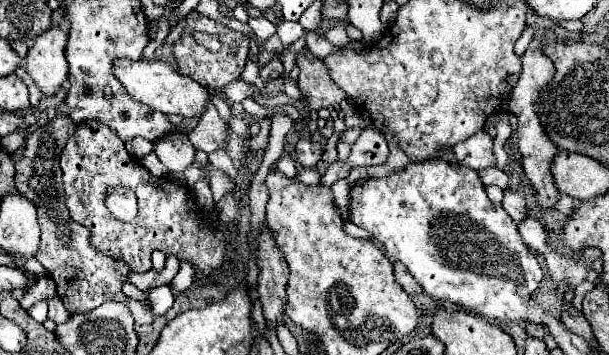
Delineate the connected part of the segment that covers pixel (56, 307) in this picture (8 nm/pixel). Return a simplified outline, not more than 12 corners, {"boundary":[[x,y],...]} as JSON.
{"boundary":[[58,296],[46,298],[50,304],[48,318],[56,324],[68,320],[62,300]]}

